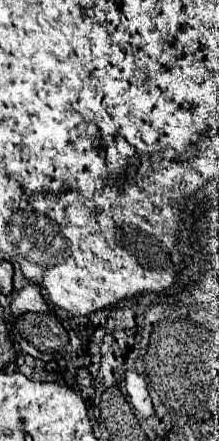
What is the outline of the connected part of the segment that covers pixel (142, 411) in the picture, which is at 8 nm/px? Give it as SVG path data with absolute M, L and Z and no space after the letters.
M127 368L125 388L127 388L127 394L129 394L131 404L135 406L137 414L141 418L149 418L153 414L153 404L151 404L151 398L147 392L147 382L143 380L143 376L139 376L133 368Z

